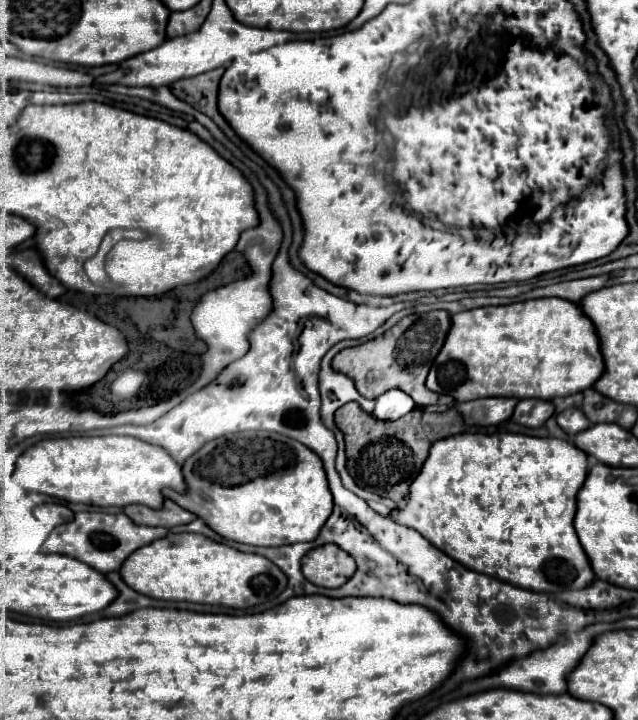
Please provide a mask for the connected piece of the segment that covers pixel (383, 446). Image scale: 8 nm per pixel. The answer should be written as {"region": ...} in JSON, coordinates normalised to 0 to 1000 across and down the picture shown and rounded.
{"region":[[[560,560],[534,565],[525,576],[525,588],[541,604],[544,654],[556,671],[572,682],[610,690],[622,699],[635,699],[641,674],[654,663],[654,654],[660,654],[676,615],[732,599],[732,590],[716,571],[669,574],[666,568],[650,568],[622,585],[594,585],[585,576],[572,576]]]}

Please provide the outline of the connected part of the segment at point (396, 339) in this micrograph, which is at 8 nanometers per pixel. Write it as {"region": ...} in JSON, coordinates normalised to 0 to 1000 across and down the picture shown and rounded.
{"region":[[[676,432],[676,435],[650,435],[632,440],[619,454],[607,463],[560,479],[538,485],[522,499],[522,513],[553,526],[560,543],[575,554],[591,554],[610,540],[629,540],[647,551],[657,565],[672,565],[682,560],[679,543],[663,538],[666,524],[676,513],[679,499],[697,476],[697,465],[707,454],[707,443],[701,432]]]}

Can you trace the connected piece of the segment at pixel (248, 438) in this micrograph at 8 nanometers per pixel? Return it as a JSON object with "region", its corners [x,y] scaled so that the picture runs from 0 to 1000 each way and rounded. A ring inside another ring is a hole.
{"region":[[[378,599],[350,604],[306,626],[284,651],[293,682],[255,682],[255,688],[306,713],[359,751],[406,760],[491,751],[522,707],[503,638],[475,615],[440,601]],[[397,713],[409,713],[409,721],[397,724]]]}

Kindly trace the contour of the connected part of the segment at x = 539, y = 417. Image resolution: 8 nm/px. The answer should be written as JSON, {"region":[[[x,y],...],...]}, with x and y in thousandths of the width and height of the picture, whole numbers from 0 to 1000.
{"region":[[[817,554],[807,565],[807,574],[801,579],[804,588],[820,593],[848,593],[864,576],[870,574],[870,565],[864,557],[851,554]]]}

